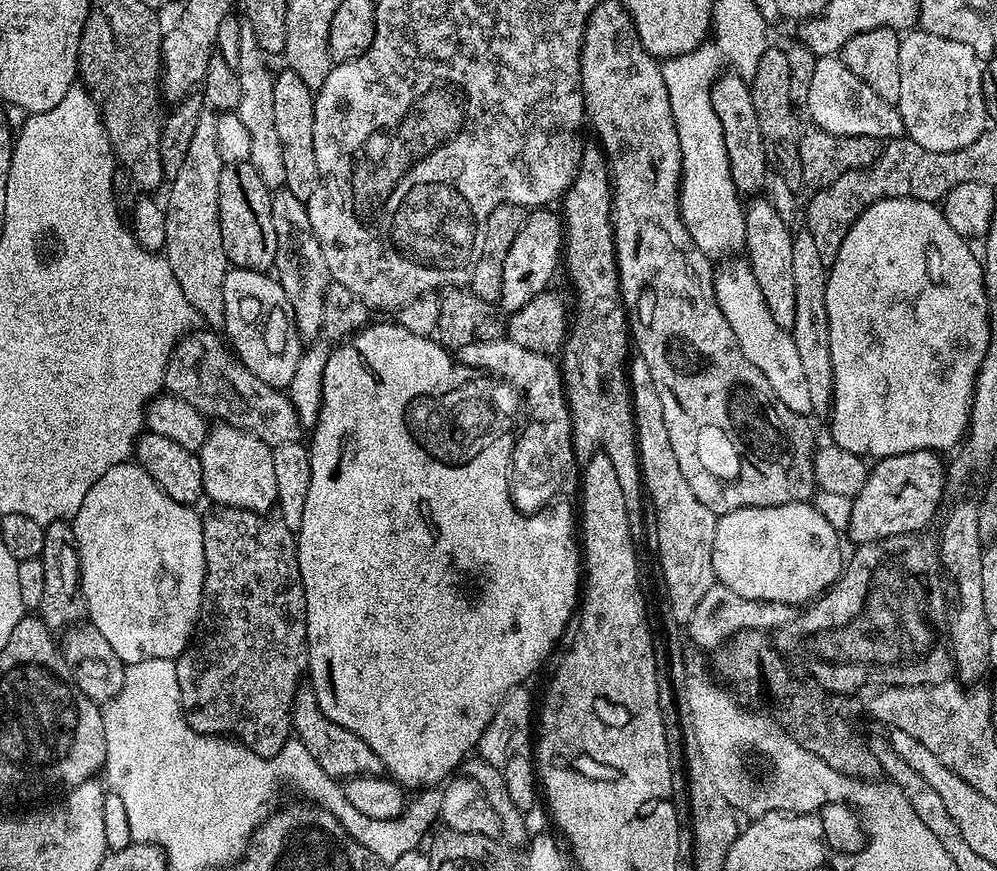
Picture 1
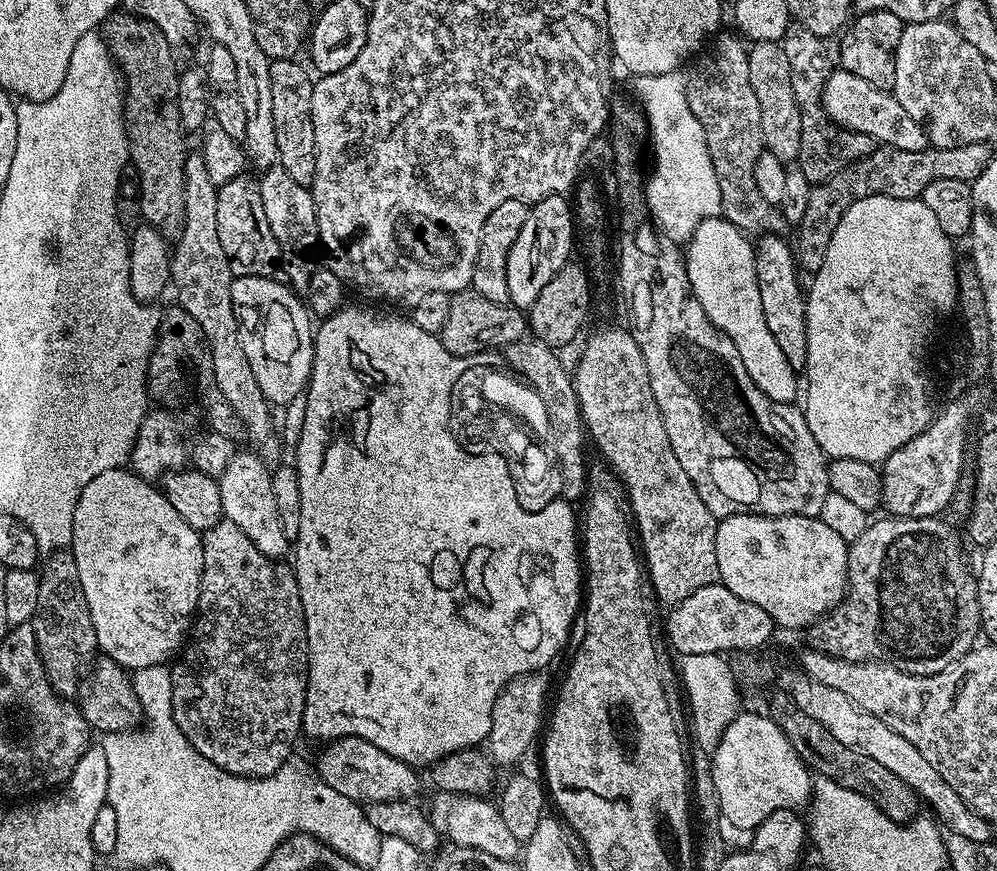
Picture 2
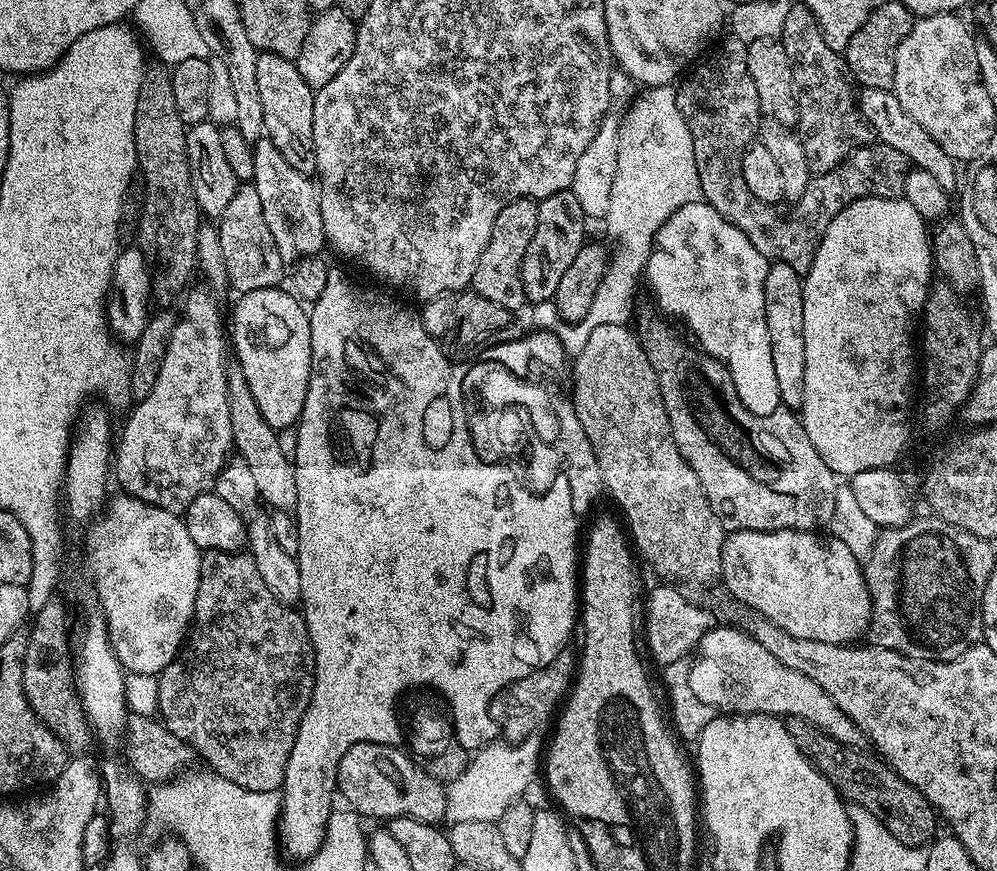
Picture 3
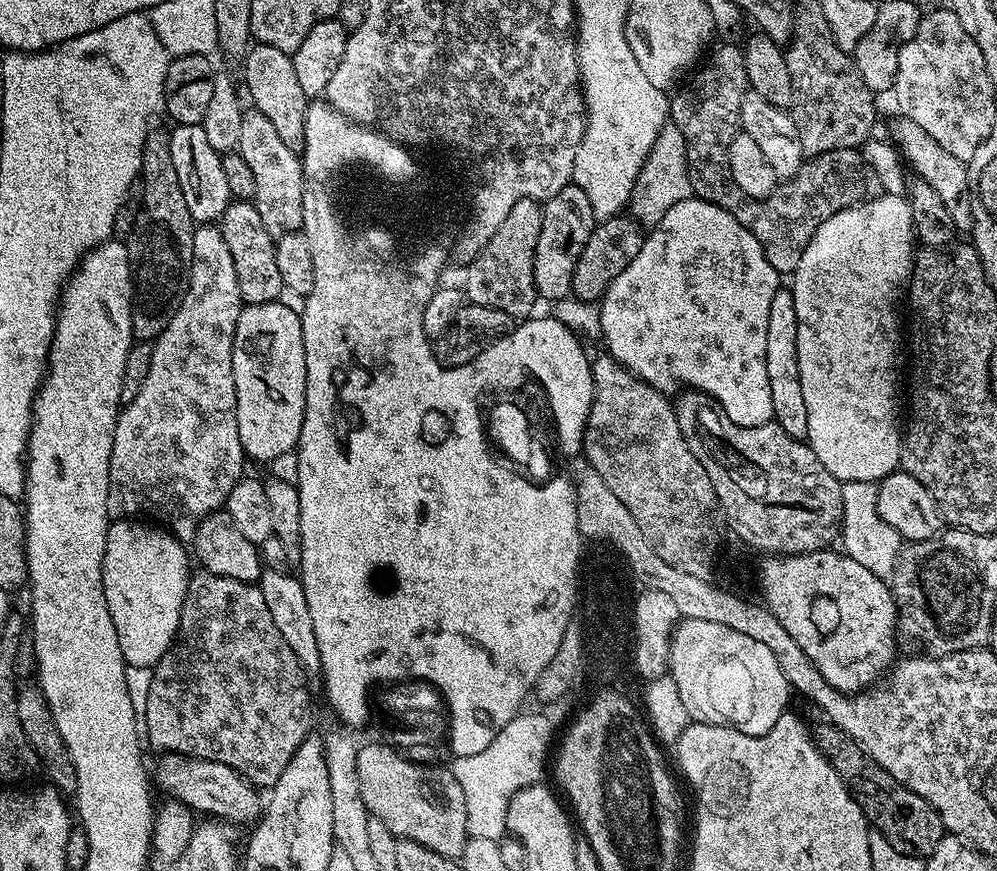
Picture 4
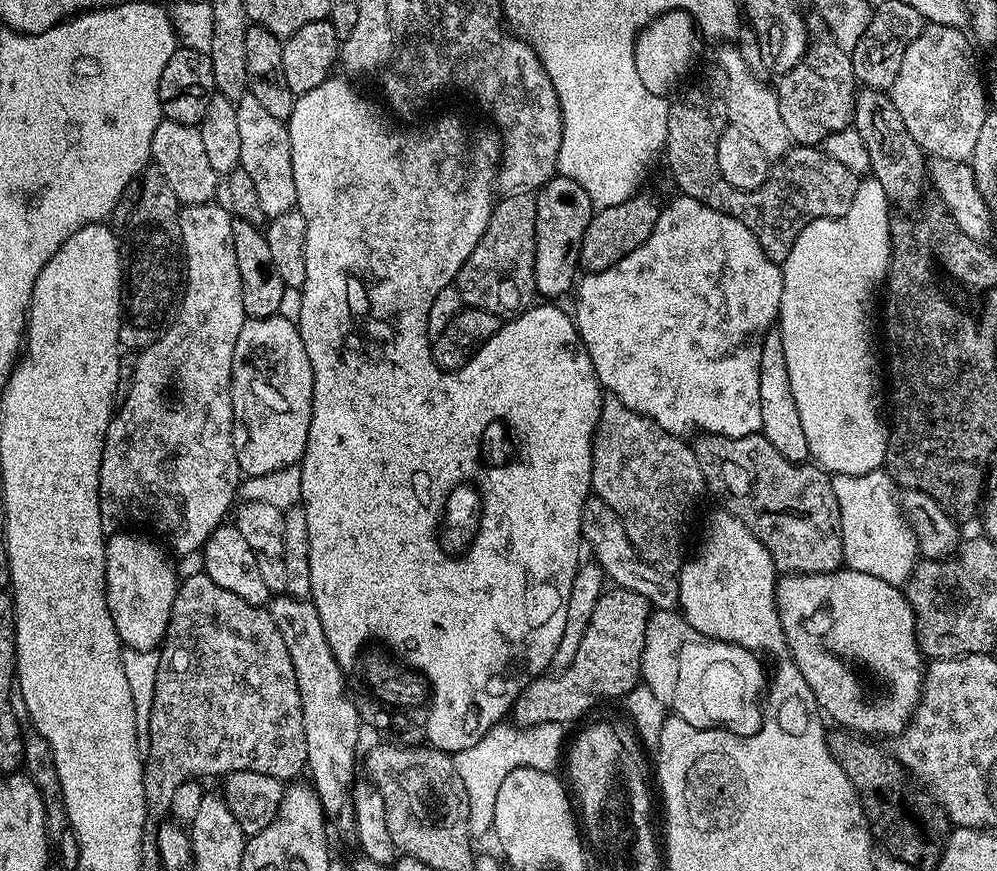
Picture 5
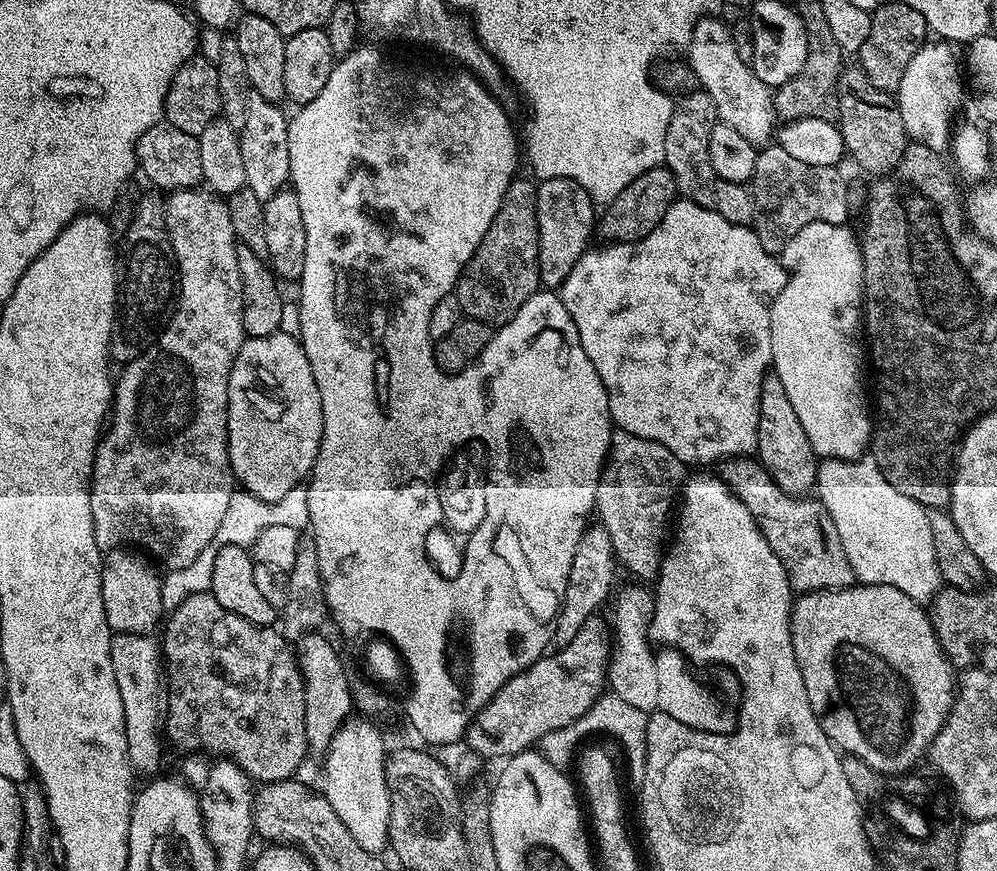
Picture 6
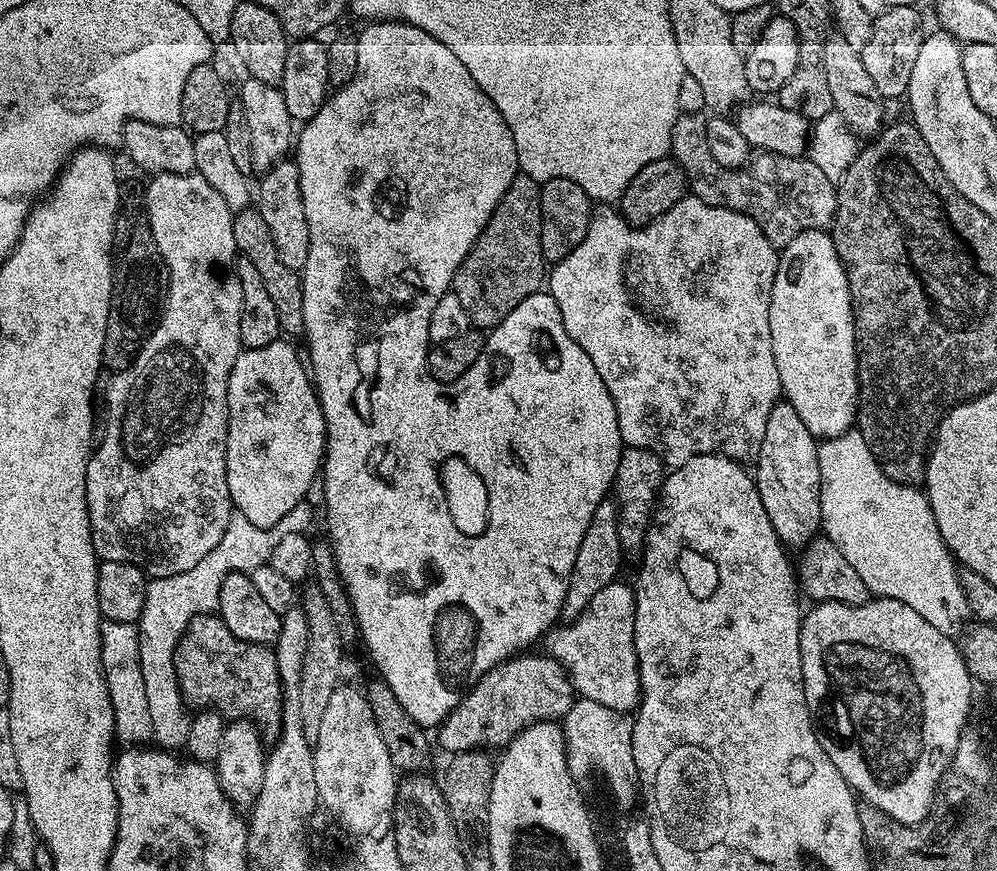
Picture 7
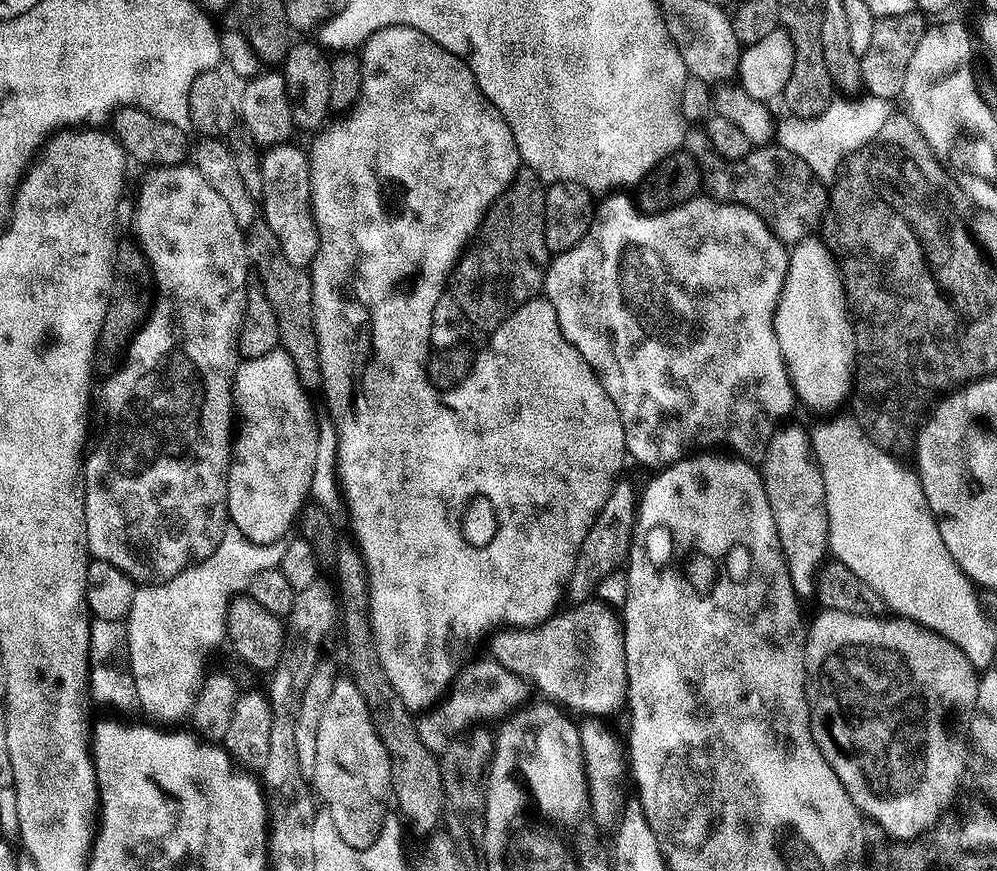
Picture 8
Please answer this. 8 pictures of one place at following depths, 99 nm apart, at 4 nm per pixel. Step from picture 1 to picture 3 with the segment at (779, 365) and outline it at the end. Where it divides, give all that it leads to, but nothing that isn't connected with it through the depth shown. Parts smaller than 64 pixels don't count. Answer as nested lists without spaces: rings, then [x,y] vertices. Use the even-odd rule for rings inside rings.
[[[697,202],[682,206],[660,227],[642,273],[643,279],[648,279],[648,288],[657,306],[684,320],[685,326],[696,335],[699,351],[727,367],[742,406],[759,416],[774,414],[781,407],[778,377],[770,354],[770,330],[766,330],[764,287],[769,267],[768,257],[754,250],[754,242],[750,242],[738,226],[726,222],[714,206]]]

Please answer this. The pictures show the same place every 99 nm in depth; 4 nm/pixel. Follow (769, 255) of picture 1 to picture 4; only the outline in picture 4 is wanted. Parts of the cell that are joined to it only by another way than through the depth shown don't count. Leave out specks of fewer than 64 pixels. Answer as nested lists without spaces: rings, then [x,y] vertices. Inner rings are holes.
[[[777,290],[774,302],[770,302],[770,318],[766,330],[767,374],[770,378],[772,414],[786,434],[795,440],[804,440],[808,434],[806,426],[806,398],[802,396],[802,378],[798,368],[798,314],[794,308],[791,291]]]

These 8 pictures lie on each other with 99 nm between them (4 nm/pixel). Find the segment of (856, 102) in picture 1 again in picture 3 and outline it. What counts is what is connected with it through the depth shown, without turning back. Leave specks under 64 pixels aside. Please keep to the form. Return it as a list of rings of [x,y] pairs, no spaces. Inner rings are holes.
[[[860,88],[858,103],[862,118],[872,127],[873,137],[879,143],[898,150],[898,154],[907,158],[909,165],[929,173],[944,189],[952,190],[955,184],[957,187],[957,161],[952,160],[950,154],[946,154],[946,150],[942,150],[942,146],[938,146],[938,142],[934,142],[934,138],[930,138],[930,134],[926,134],[926,130],[922,130],[914,118],[910,118],[910,114],[906,114],[906,110],[902,110],[902,102],[898,102],[895,91]]]

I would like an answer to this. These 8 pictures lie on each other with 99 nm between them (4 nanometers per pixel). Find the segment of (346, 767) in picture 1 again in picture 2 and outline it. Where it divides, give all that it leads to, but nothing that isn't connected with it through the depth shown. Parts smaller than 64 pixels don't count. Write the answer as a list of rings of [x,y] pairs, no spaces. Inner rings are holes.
[[[344,736],[341,740],[333,740],[325,743],[320,752],[320,757],[314,763],[315,771],[320,779],[326,782],[326,786],[334,786],[338,794],[346,794],[346,798],[359,802],[361,805],[381,804],[382,802],[392,802],[394,800],[412,800],[415,792],[420,788],[420,780],[416,777],[417,769],[413,765],[402,762],[386,750],[378,750],[374,742],[366,742],[357,736]]]

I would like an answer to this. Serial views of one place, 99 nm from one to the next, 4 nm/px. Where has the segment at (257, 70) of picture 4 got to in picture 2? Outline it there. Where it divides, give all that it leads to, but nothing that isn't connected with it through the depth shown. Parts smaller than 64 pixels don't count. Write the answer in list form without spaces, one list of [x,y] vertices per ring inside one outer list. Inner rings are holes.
[[[299,59],[273,60],[270,66],[270,94],[274,101],[274,138],[278,138],[278,164],[279,167],[294,178],[294,182],[308,186],[311,185],[316,169],[316,147],[314,146],[314,118],[312,117],[312,86],[313,77],[308,77],[309,69],[299,64]]]

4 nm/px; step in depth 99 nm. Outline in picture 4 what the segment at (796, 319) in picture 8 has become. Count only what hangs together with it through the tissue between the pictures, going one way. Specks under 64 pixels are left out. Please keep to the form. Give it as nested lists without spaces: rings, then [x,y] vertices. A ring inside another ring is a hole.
[[[880,194],[877,200],[865,199],[857,202],[851,208],[844,208],[833,216],[825,218],[812,241],[808,244],[798,262],[795,272],[791,273],[790,291],[794,298],[794,308],[798,314],[800,329],[798,330],[798,368],[802,378],[802,396],[806,398],[806,426],[808,434],[806,443],[812,447],[814,454],[818,454],[818,462],[834,474],[834,478],[841,482],[849,480],[867,480],[879,482],[886,475],[884,460],[895,461],[900,455],[901,433],[896,432],[896,343],[902,340],[902,316],[896,313],[896,303],[901,303],[906,292],[906,285],[910,279],[910,269],[914,263],[914,229],[912,226],[912,205],[904,196],[889,196]]]

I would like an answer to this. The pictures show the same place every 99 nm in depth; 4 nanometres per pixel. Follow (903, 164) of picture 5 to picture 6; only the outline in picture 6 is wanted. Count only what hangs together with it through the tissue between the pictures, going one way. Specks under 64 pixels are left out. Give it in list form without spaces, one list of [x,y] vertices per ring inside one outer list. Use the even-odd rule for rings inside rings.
[[[859,66],[845,67],[840,74],[838,127],[844,147],[862,167],[872,174],[887,174],[902,158],[910,141],[893,97],[874,87]]]

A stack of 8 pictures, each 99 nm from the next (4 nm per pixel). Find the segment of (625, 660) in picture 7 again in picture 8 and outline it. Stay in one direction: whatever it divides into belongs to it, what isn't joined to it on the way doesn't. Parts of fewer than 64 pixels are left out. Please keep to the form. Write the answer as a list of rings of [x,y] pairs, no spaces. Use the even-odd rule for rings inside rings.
[[[589,598],[572,606],[569,612],[557,611],[543,623],[530,628],[506,628],[493,635],[493,659],[502,667],[525,677],[538,680],[542,685],[557,684],[572,699],[572,704],[588,712],[592,718],[608,718],[611,712],[625,707],[628,694],[628,675],[624,661],[624,626],[619,615],[612,613],[608,604]]]

